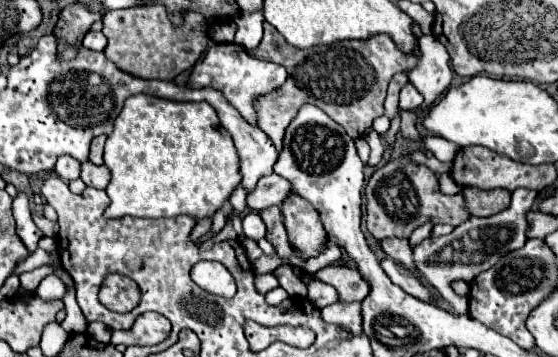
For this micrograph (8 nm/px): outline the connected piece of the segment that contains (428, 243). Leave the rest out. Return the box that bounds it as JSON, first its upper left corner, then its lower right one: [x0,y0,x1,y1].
[412,188,538,315]

